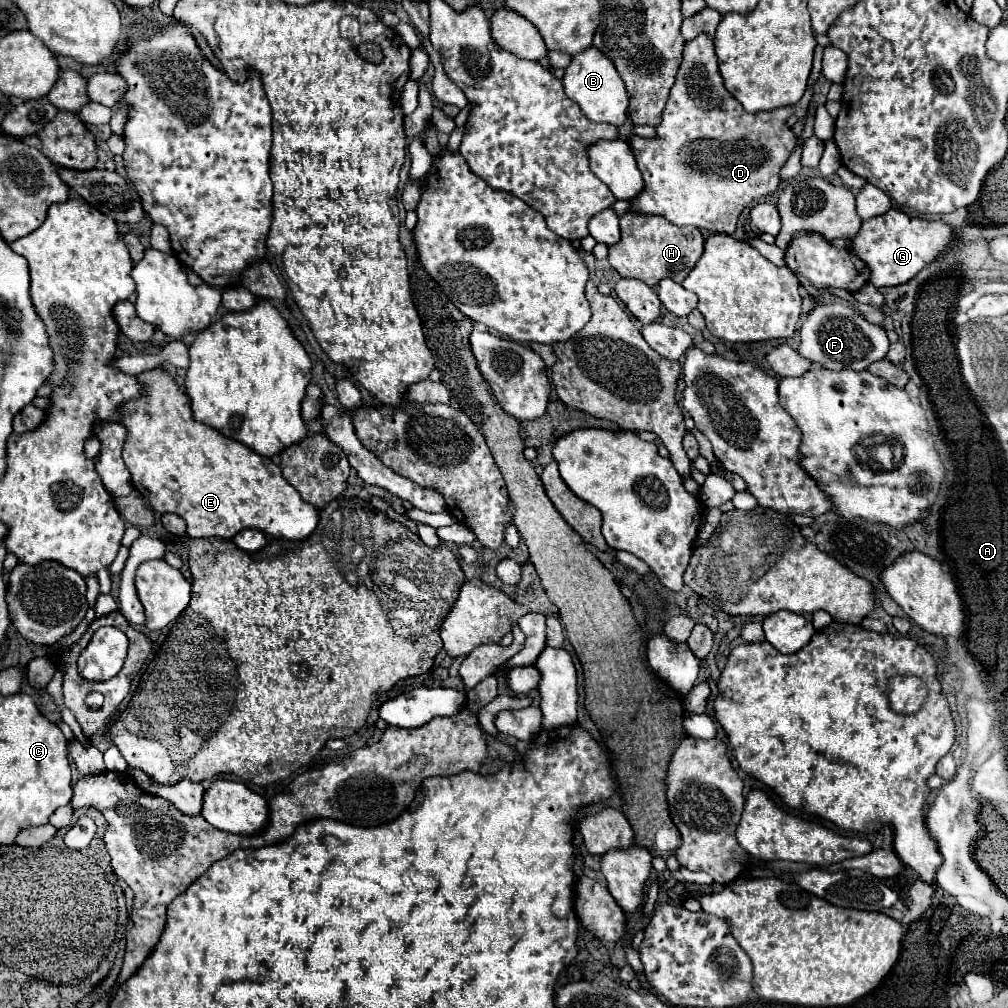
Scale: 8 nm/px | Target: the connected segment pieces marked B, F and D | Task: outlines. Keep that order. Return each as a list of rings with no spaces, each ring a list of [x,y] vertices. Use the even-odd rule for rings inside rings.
[[[588,47],[586,51],[572,57],[572,63],[566,67],[564,73],[564,91],[566,95],[576,101],[582,113],[594,123],[610,123],[610,125],[624,125],[628,121],[628,91],[616,73],[616,67],[604,53],[596,51],[596,47]]]
[[[830,303],[822,307],[814,307],[802,321],[800,325],[800,345],[798,353],[826,369],[854,369],[854,371],[864,371],[870,363],[880,361],[888,353],[888,337],[886,331],[864,319],[860,311],[856,311],[850,305],[842,303]]]
[[[698,35],[684,47],[684,59],[676,75],[676,83],[670,91],[662,123],[656,127],[656,139],[632,137],[630,149],[638,161],[638,169],[644,177],[644,191],[632,199],[632,211],[654,213],[666,217],[674,225],[692,225],[714,233],[734,233],[736,219],[746,205],[772,193],[780,185],[780,169],[796,147],[796,135],[786,125],[786,119],[794,113],[792,107],[768,111],[768,113],[744,113],[744,107],[724,89],[724,81],[718,71],[718,59],[714,43],[706,35]]]

